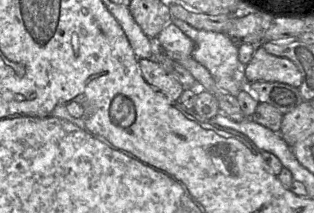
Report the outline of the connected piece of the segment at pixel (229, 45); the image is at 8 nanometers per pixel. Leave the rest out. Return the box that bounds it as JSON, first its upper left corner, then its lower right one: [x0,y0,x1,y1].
[172,19,247,97]

